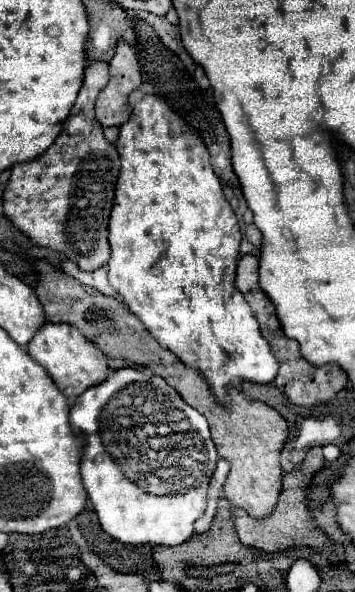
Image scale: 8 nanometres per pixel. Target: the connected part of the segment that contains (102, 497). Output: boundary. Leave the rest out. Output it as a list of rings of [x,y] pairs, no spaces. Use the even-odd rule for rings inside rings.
[[[119,368],[119,370],[111,372],[101,384],[95,384],[95,386],[87,388],[75,400],[75,404],[71,406],[71,412],[69,412],[69,424],[75,432],[75,436],[85,438],[83,448],[81,448],[81,478],[83,478],[83,486],[85,486],[87,494],[89,494],[89,500],[91,500],[97,516],[99,516],[99,524],[109,536],[113,536],[115,540],[119,540],[123,544],[133,544],[133,546],[139,546],[139,544],[177,546],[177,544],[185,542],[195,532],[195,520],[205,510],[205,488],[209,484],[209,478],[213,474],[213,466],[217,462],[217,450],[215,450],[215,444],[211,440],[207,420],[195,408],[185,404],[175,388],[171,388],[161,376],[155,376],[151,370]]]

